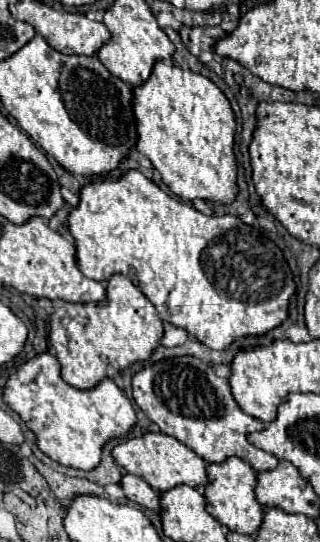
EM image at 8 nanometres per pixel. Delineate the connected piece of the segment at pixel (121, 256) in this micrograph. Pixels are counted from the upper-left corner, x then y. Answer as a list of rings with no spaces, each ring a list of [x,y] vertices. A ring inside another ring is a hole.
[[[126,171],[120,179],[102,179],[98,183],[90,183],[86,187],[80,189],[80,201],[78,205],[68,213],[68,231],[70,235],[74,237],[74,243],[76,243],[76,263],[78,263],[78,269],[86,275],[86,277],[92,277],[96,281],[104,281],[108,279],[112,273],[122,273],[126,275],[148,299],[150,303],[156,307],[158,315],[162,321],[168,321],[176,327],[182,327],[186,329],[192,337],[196,337],[200,343],[204,343],[206,347],[210,349],[216,349],[216,351],[224,351],[234,339],[238,337],[246,337],[246,335],[262,335],[274,327],[278,327],[286,315],[288,315],[288,299],[290,295],[296,291],[296,285],[294,285],[294,279],[292,279],[292,273],[286,265],[286,259],[282,255],[282,251],[268,239],[264,237],[258,229],[242,223],[238,217],[234,215],[204,215],[200,211],[196,211],[190,203],[182,203],[180,199],[176,197],[170,197],[168,193],[164,193],[156,183],[152,183],[150,179],[146,179],[140,171]]]

